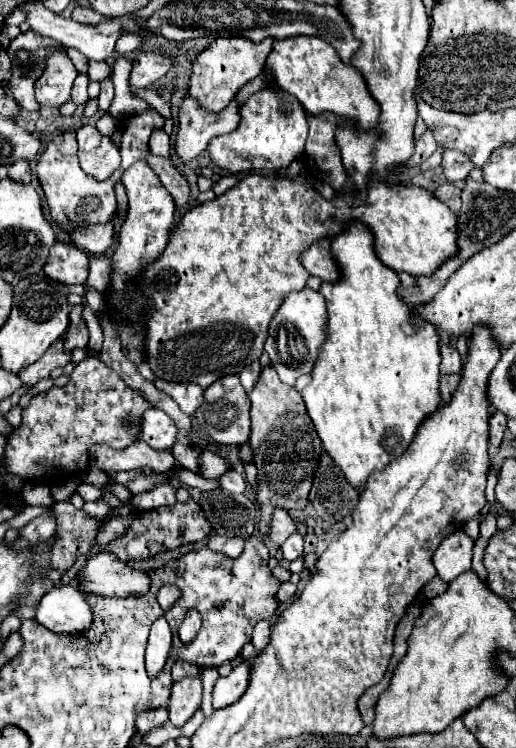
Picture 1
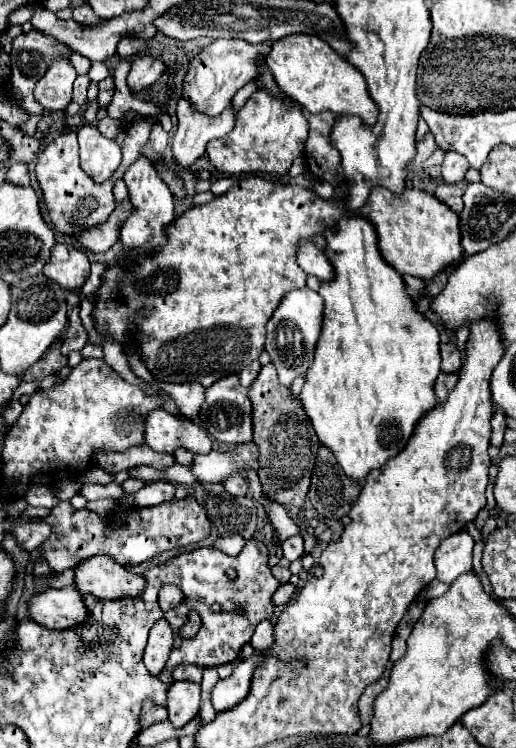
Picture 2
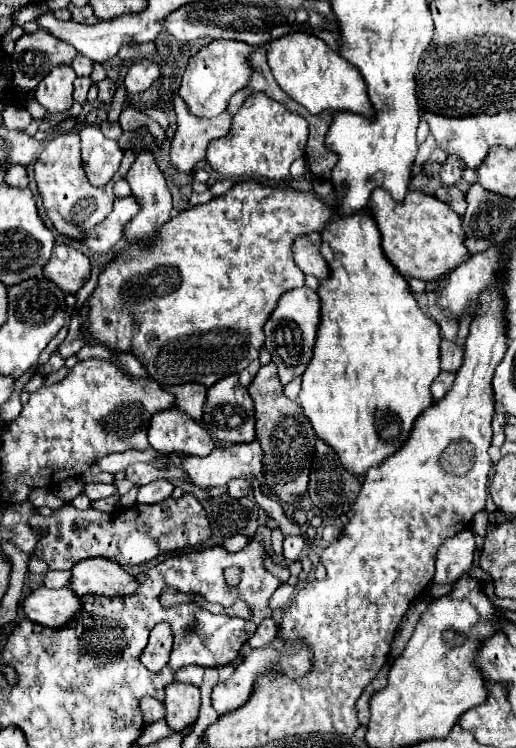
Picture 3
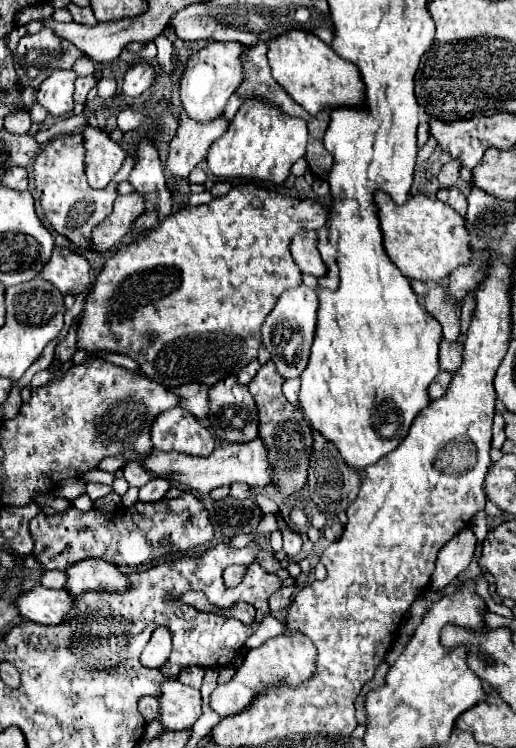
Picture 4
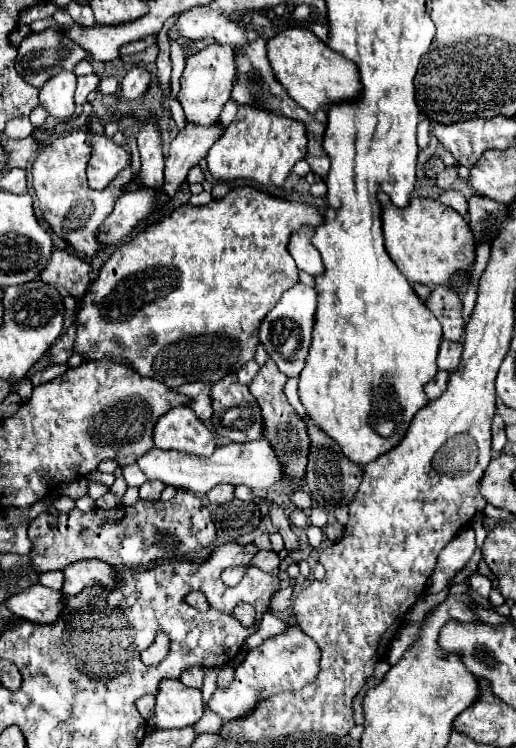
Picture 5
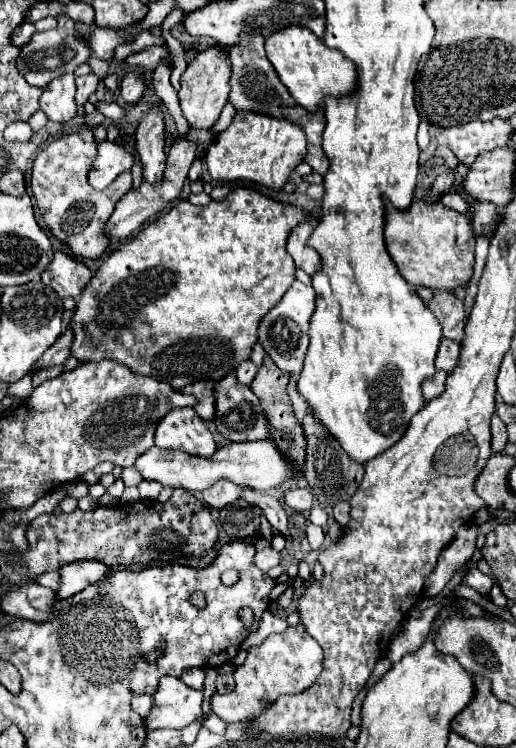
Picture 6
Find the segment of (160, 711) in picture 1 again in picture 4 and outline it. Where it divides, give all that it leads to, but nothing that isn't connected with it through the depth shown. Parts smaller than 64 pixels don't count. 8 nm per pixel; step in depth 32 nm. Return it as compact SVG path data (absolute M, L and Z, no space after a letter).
M144 696L138 702L138 710L140 710L140 714L144 716L146 722L152 722L158 716L158 700L154 696Z

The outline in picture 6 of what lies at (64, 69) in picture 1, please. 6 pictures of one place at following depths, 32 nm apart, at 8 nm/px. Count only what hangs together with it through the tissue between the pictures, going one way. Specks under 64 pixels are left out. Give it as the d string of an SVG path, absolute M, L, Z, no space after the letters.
M72 74L60 76L44 88L44 92L40 96L40 108L48 116L48 120L66 124L76 116L74 92L76 92L76 86L74 86Z

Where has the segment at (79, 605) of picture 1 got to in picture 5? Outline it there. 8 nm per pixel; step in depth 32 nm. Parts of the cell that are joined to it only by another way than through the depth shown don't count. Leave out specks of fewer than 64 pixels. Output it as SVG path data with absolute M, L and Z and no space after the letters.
M34 584L10 594L4 604L18 618L48 624L54 622L62 612L64 596L60 596L60 590L50 590L46 586Z

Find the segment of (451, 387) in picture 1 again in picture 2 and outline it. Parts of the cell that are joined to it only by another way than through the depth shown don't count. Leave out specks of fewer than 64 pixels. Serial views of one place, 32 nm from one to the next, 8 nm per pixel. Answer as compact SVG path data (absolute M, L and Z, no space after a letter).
M444 372L436 378L434 394L436 394L436 400L438 400L438 402L444 402L444 400L446 400L446 396L448 396L448 392L454 388L456 380L458 380L458 374L444 374Z

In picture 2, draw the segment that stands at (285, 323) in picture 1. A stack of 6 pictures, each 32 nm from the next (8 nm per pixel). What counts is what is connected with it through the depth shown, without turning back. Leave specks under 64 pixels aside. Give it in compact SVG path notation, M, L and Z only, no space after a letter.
M308 286L300 290L288 292L282 300L272 318L266 324L266 352L272 358L272 364L278 368L278 378L280 384L288 386L294 378L304 376L308 366L314 360L314 350L316 342L320 338L320 328L322 328L322 298L318 292L310 290Z

